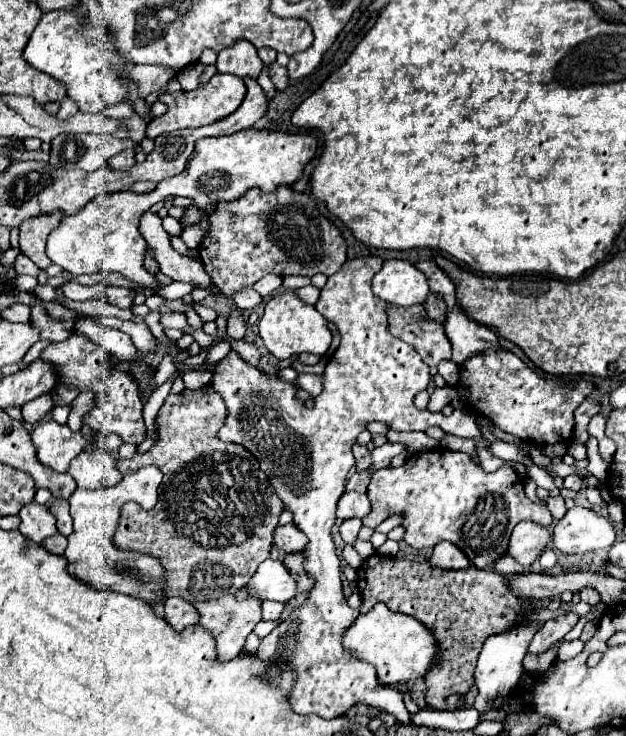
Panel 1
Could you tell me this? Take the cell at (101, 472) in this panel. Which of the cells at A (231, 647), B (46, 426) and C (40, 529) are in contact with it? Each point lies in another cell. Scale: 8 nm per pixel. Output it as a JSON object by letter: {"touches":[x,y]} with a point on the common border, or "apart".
{"A":{"touches":[117,469]},"B":{"touches":[75,457]},"C":"apart"}

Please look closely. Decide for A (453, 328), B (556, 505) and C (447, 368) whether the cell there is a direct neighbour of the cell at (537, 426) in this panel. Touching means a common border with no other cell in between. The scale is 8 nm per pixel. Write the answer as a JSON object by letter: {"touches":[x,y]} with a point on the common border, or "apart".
{"A":{"touches":[481,353]},"B":"apart","C":{"touches":[459,373]}}

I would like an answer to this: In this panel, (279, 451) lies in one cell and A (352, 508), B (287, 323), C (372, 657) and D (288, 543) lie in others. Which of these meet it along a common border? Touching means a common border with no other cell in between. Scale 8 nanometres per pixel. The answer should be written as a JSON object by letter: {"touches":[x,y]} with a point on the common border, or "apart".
{"A":{"touches":[336,505]},"B":{"touches":[321,313]},"C":{"touches":[360,660]},"D":{"touches":[302,533]}}

